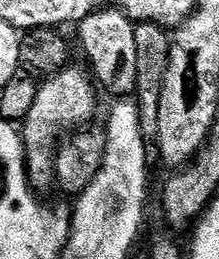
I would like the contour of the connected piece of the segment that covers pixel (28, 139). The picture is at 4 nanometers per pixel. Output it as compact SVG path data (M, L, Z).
M62 68L62 69L58 70L52 76L46 77L44 79L44 80L46 80L46 82L42 81L40 83L40 85L38 85L37 95L35 96L35 102L33 104L31 104L31 112L29 113L29 117L24 119L23 125L20 127L20 130L19 130L19 133L21 136L21 143L22 143L22 145L25 146L25 170L29 174L29 184L30 184L30 186L33 187L34 191L37 191L37 192L42 192L41 190L47 189L49 185L51 187L54 185L55 171L57 168L57 156L56 156L56 153L54 153L54 150L59 142L59 139L57 139L57 137L59 137L60 134L64 132L64 130L70 129L69 131L72 131L74 128L77 128L77 127L72 128L72 126L77 126L80 124L80 122L87 121L88 118L92 116L93 112L97 108L96 104L97 104L98 91L95 89L94 83L91 81L90 75L88 73L86 73L86 71L85 71L85 74L86 74L85 75L84 72L81 70L69 70L69 69L70 68Z

